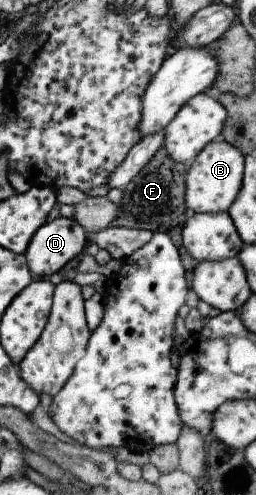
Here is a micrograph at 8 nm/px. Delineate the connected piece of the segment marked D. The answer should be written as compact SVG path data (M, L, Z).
M58 216L52 221L47 221L34 231L23 253L28 270L40 278L53 275L68 261L77 259L77 253L81 253L86 241L85 230L73 218Z

